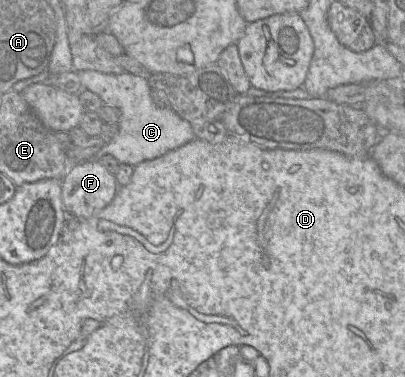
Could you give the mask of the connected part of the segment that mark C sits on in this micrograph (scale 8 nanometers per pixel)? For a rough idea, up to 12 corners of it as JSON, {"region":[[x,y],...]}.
{"region":[[78,71],[82,88],[121,110],[95,155],[137,164],[195,138],[160,108],[145,77]]}

